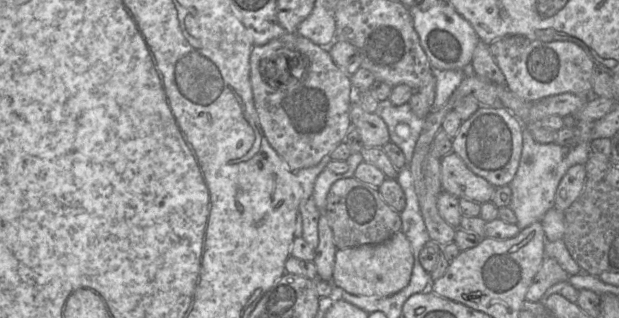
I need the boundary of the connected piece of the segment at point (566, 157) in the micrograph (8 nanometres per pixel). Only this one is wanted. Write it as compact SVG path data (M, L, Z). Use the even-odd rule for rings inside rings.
M524 126L523 148L518 170L510 182L512 191L509 208L517 217L520 230L535 222L541 222L545 213L554 207L558 185L570 167L586 164L591 155L591 142L582 142L574 147L553 143L539 143L534 140L530 128Z

